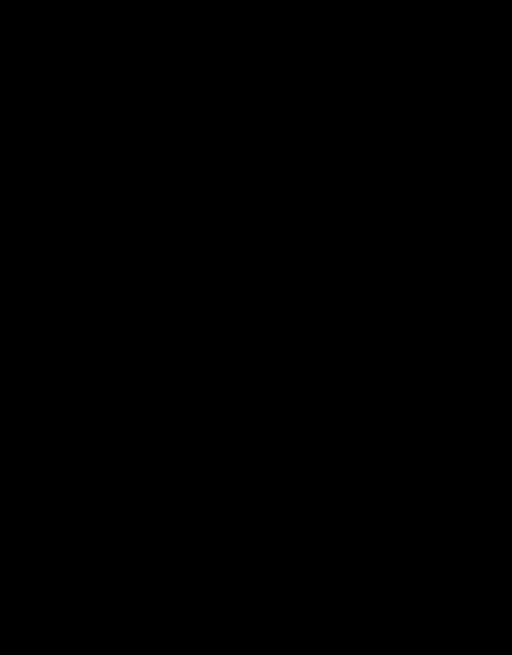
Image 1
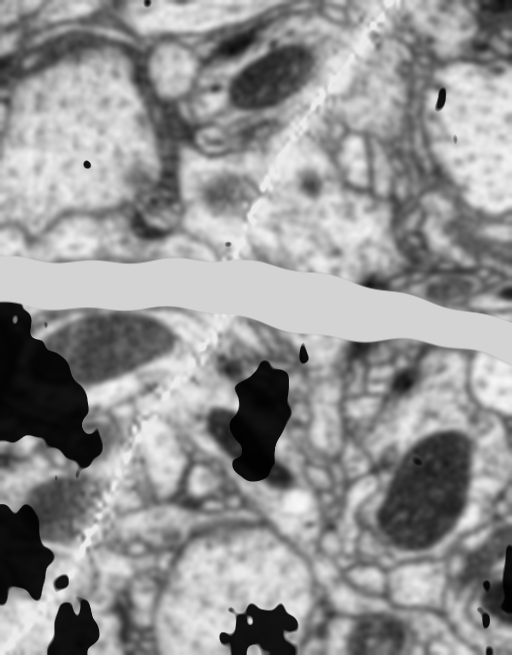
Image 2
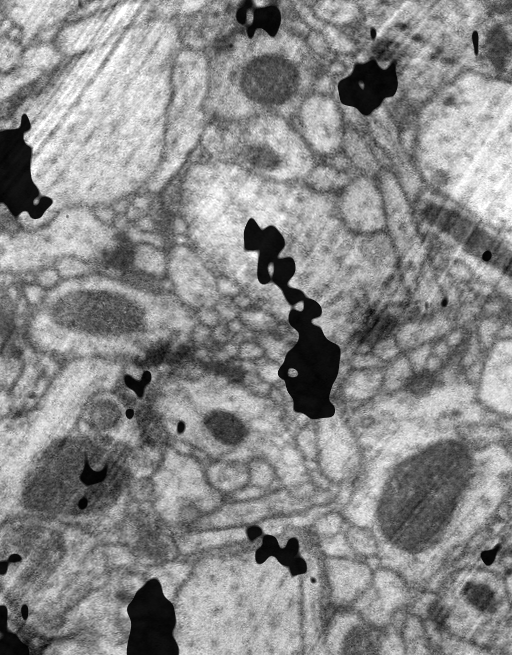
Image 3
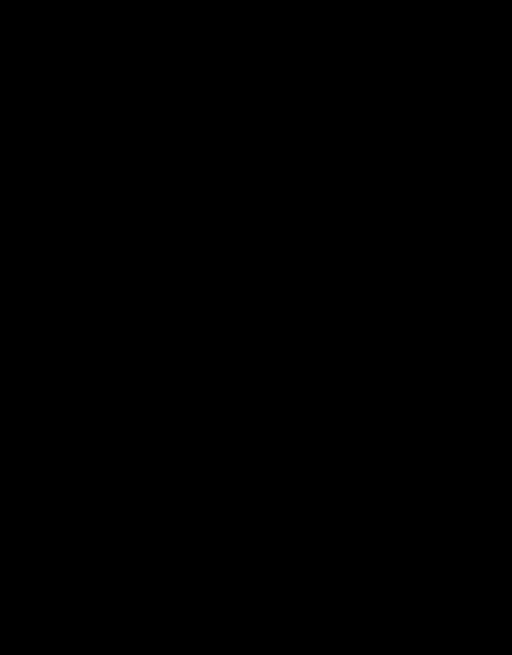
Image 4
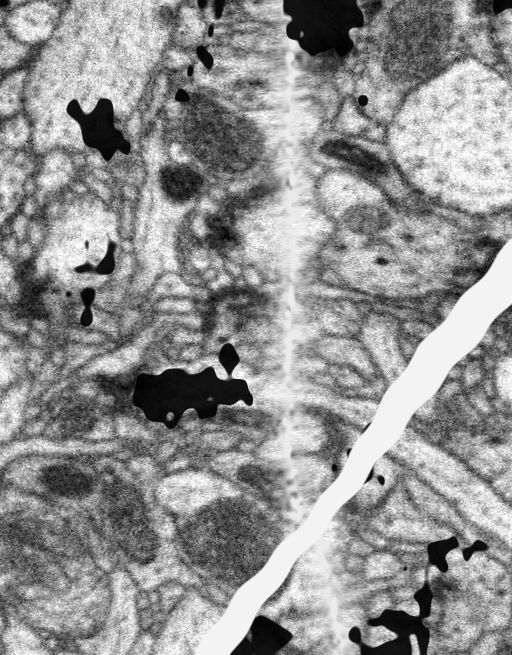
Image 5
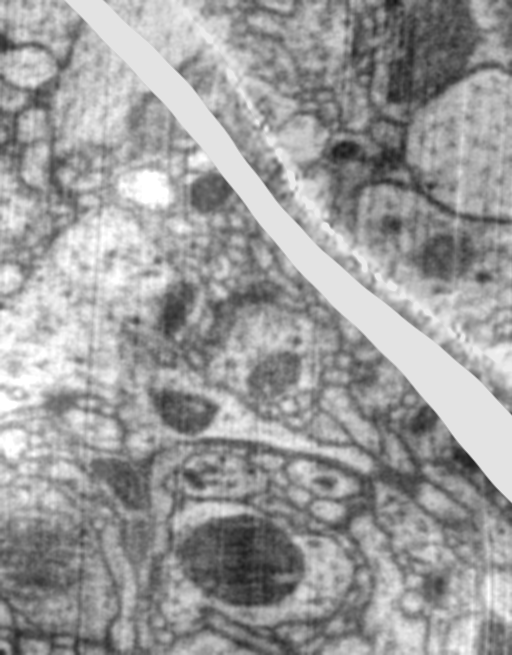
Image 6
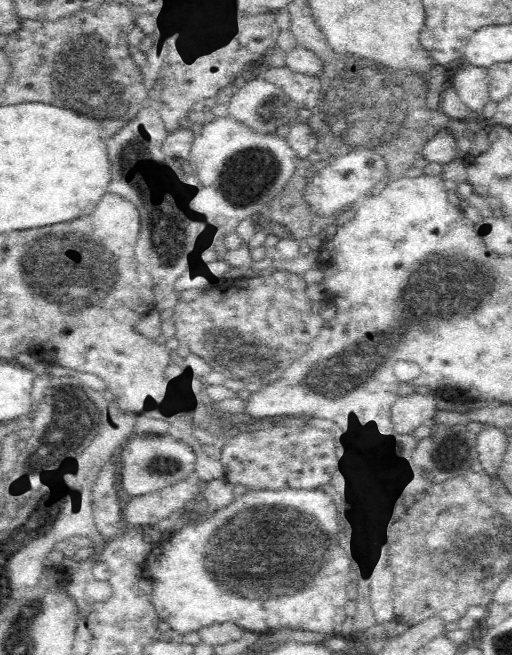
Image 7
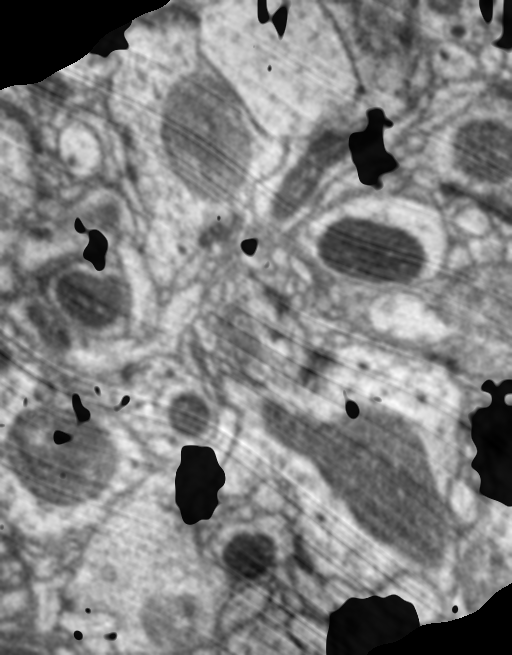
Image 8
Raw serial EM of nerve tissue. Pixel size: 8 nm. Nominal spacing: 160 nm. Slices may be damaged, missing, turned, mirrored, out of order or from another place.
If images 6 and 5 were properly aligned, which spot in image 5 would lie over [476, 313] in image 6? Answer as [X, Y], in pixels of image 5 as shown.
[495, 333]

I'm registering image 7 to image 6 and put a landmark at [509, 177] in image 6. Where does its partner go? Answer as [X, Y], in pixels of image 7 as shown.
[9, 192]

